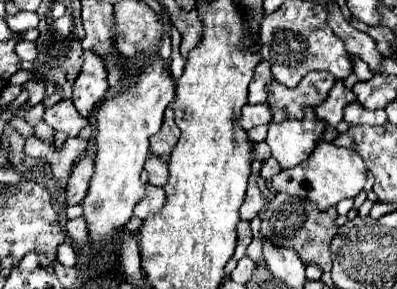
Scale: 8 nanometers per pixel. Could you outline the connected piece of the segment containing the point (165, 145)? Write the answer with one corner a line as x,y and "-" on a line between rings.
167,107
165,111
165,119
163,119
163,125
159,129
157,135
151,137
149,141
149,151
157,157
161,157
163,161
169,161
169,155
177,143
177,137
179,137
179,129
173,121
173,109

